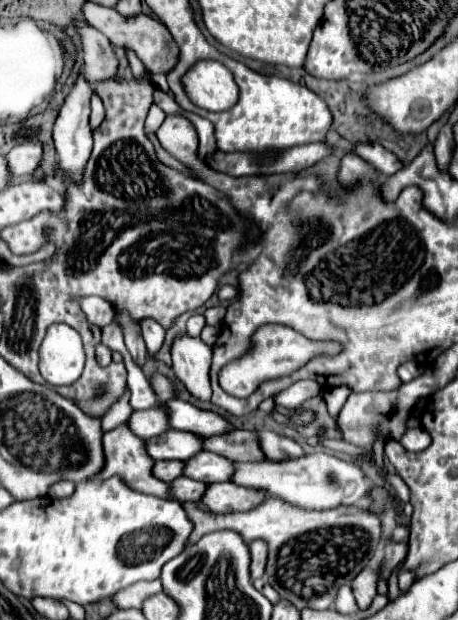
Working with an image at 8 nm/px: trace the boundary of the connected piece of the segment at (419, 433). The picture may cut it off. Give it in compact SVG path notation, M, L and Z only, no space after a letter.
M415 427L415 429L409 429L401 439L399 443L407 449L407 451L423 451L431 445L431 435L427 433L427 429L423 427Z

